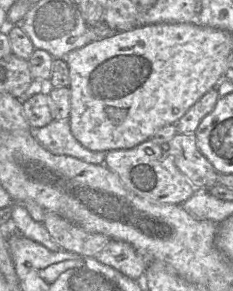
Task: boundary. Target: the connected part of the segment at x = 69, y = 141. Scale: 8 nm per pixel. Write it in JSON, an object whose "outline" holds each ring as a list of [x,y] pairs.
{"outline":[[[69,119],[53,120],[33,131],[37,141],[53,154],[72,156],[94,165],[105,163],[106,152],[90,151],[76,140],[71,132]]]}

